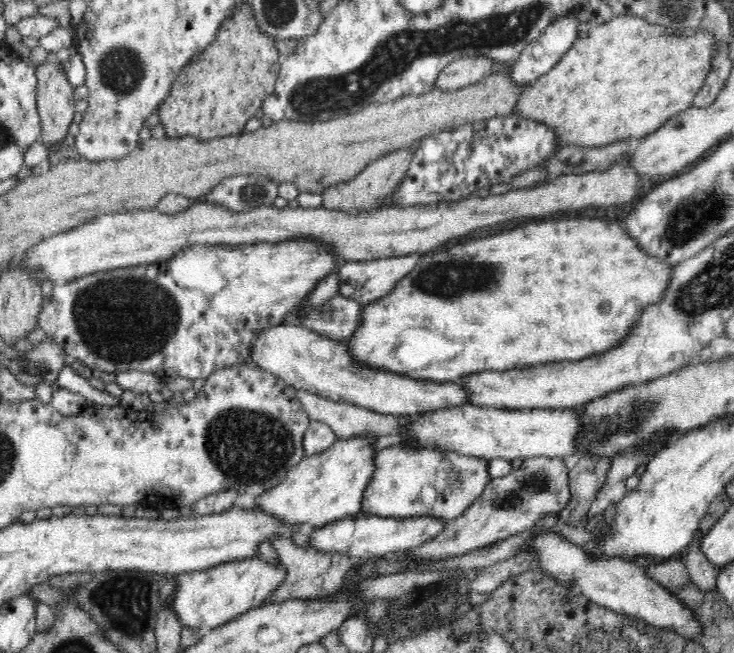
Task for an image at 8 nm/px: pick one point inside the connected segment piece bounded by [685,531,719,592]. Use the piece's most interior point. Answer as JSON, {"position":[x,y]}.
{"position":[703,574]}

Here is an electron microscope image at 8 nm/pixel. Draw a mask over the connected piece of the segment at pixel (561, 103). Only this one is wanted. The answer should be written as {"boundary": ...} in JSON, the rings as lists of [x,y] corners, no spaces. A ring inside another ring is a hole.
{"boundary":[[[620,16],[615,17],[614,20],[608,21],[604,25],[596,26],[594,29],[591,30],[590,33],[587,34],[584,38],[578,38],[575,40],[575,43],[572,45],[570,50],[567,50],[561,57],[560,60],[544,75],[537,78],[533,84],[526,89],[524,94],[520,95],[517,99],[516,106],[513,108],[513,114],[516,114],[518,117],[528,118],[529,120],[540,122],[541,125],[544,125],[545,128],[549,129],[549,132],[553,133],[554,142],[553,144],[557,145],[558,148],[562,148],[563,146],[583,146],[584,148],[598,148],[602,146],[606,146],[608,144],[612,144],[616,141],[632,141],[636,143],[639,139],[647,137],[649,134],[658,130],[671,116],[675,114],[682,113],[686,109],[689,109],[693,105],[693,98],[700,92],[700,88],[704,86],[705,78],[709,73],[710,67],[710,59],[713,55],[713,37],[709,36],[708,32],[684,32],[682,36],[673,36],[670,32],[665,32],[664,28],[661,28],[659,25],[650,25],[646,22],[643,18],[636,18],[630,16]]]}

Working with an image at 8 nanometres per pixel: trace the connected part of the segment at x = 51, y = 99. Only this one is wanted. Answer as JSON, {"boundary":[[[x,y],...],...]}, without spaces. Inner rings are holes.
{"boundary":[[[37,53],[39,59],[37,80],[37,111],[40,117],[40,138],[48,150],[54,152],[66,140],[68,128],[76,114],[73,87],[68,79],[57,68],[56,58],[52,54]]]}

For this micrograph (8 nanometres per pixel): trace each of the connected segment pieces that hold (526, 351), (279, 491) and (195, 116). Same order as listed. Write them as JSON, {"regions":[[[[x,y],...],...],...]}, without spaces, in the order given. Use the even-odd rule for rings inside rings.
{"regions":[[[[577,218],[566,220],[530,220],[530,224],[490,236],[480,240],[470,240],[450,249],[436,252],[418,260],[418,264],[408,276],[402,276],[392,293],[381,300],[366,304],[362,321],[355,336],[345,344],[351,348],[351,354],[359,363],[370,364],[372,368],[383,368],[398,374],[417,379],[428,379],[434,382],[457,383],[463,375],[480,371],[505,371],[526,366],[544,365],[548,363],[580,361],[587,357],[605,354],[609,349],[617,348],[626,336],[637,326],[640,312],[650,304],[659,304],[671,285],[674,267],[667,259],[652,258],[639,245],[627,230],[622,230],[622,223],[609,218],[599,219]]],[[[354,436],[337,439],[321,453],[304,456],[290,470],[286,478],[250,500],[258,512],[264,512],[281,524],[300,526],[300,530],[320,529],[324,525],[348,518],[361,512],[361,499],[365,486],[373,475],[373,455],[371,443],[376,436]]],[[[238,4],[211,44],[182,68],[169,94],[157,106],[166,134],[208,141],[244,132],[248,120],[275,90],[281,67],[275,42],[258,26],[251,5]]]]}

